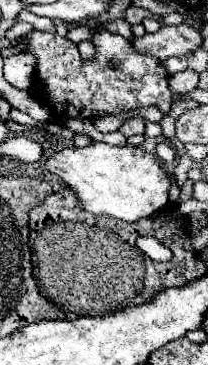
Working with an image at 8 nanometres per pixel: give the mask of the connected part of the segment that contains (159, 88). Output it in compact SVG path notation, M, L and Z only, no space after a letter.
M33 30L29 38L31 38L29 46L23 48L23 52L31 52L37 56L35 76L41 86L39 96L53 110L59 110L61 106L59 120L95 118L95 116L119 114L143 106L157 106L163 114L169 114L171 104L181 98L181 96L171 96L169 76L161 66L161 62L151 56L135 52L131 48L131 42L119 34L95 32L93 44L97 48L97 54L95 60L87 64L81 62L77 44L59 34Z

